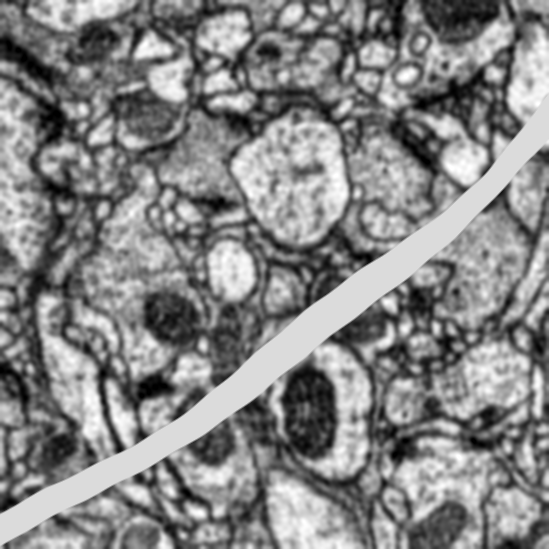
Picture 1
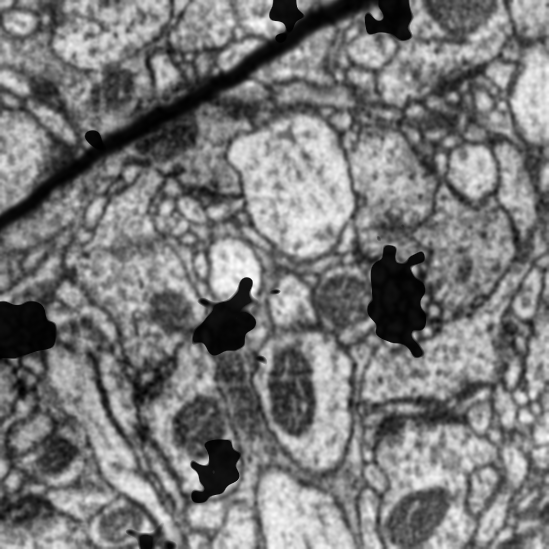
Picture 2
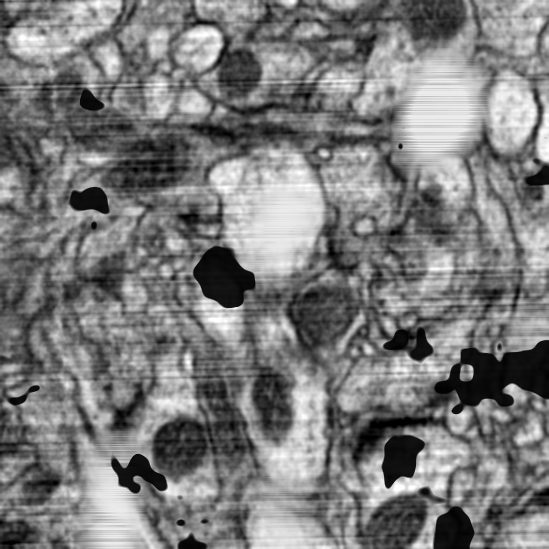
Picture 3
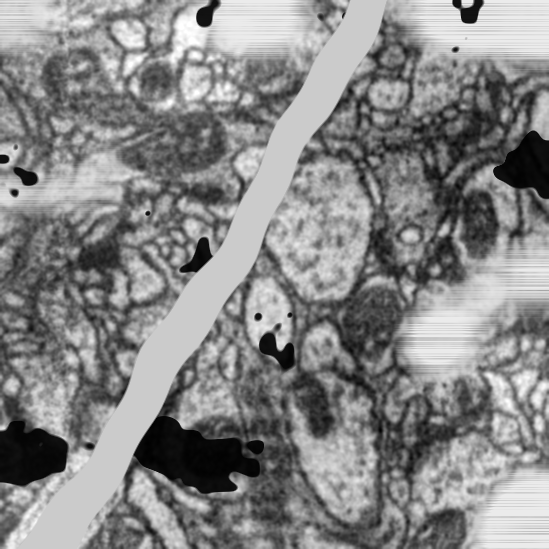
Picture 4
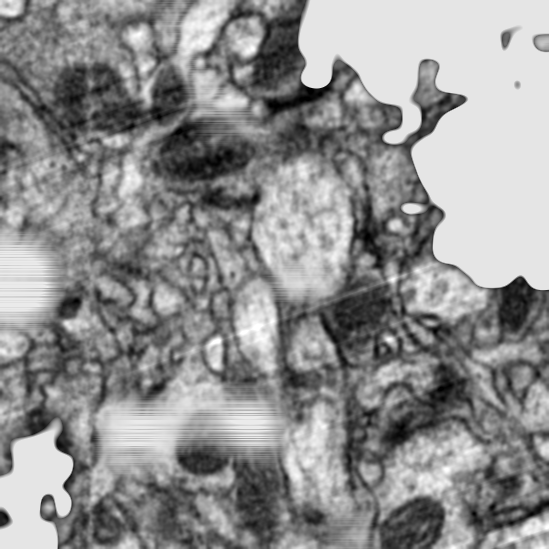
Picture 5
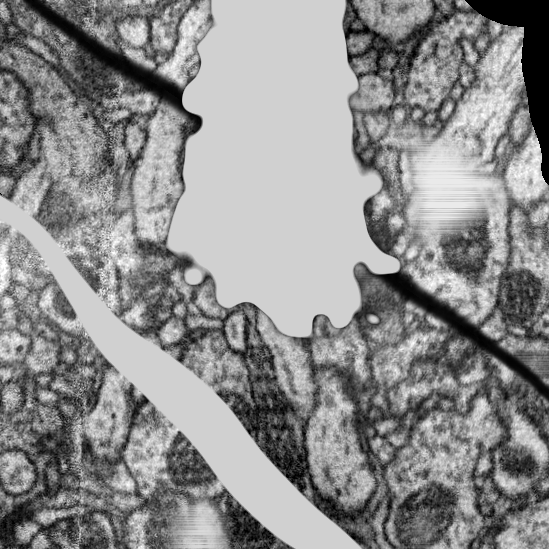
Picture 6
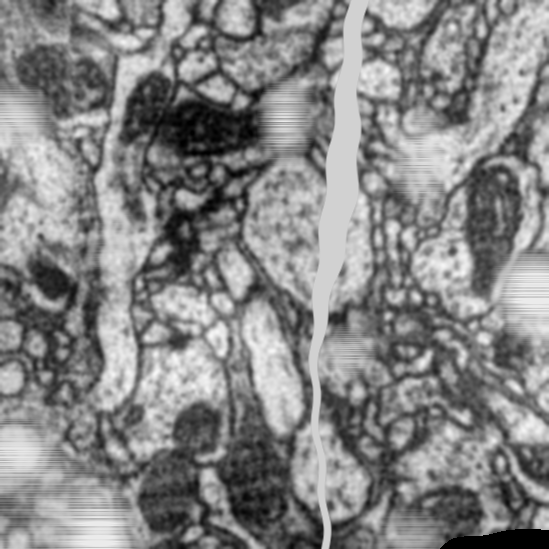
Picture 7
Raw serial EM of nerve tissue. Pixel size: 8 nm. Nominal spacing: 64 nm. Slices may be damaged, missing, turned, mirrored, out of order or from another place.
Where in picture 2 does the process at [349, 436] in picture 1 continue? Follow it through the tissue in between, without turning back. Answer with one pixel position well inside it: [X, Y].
[304, 380]

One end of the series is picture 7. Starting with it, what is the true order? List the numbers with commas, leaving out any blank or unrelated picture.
7, 6, 5, 4, 3, 2, 1

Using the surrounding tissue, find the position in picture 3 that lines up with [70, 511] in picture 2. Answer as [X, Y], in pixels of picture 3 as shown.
[56, 535]

